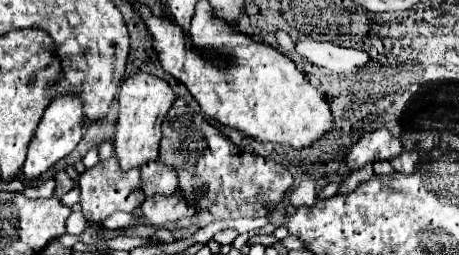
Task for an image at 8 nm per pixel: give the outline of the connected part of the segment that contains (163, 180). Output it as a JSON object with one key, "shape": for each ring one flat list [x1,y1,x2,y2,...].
{"shape":[[150,161,148,165,140,167,142,173,142,191,146,197,160,195,172,195,176,191,176,173,172,173,166,165,160,165,160,161]]}

